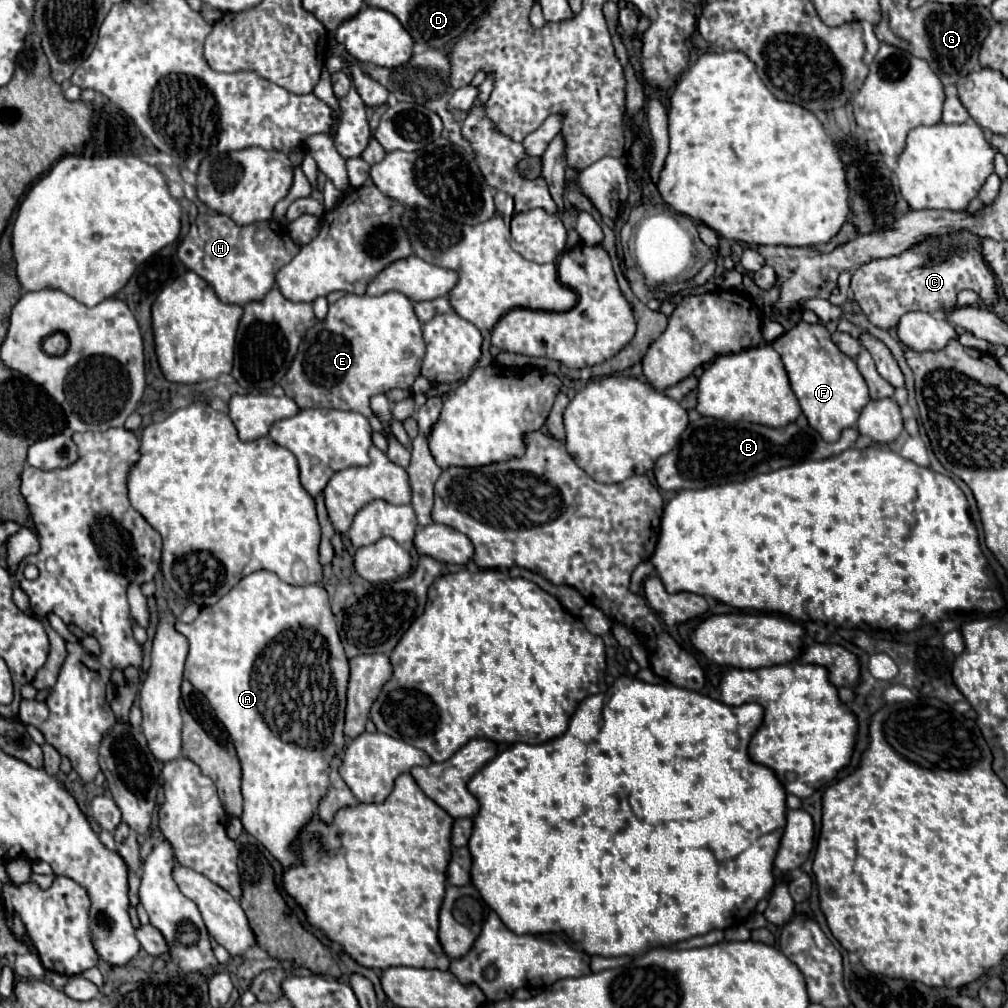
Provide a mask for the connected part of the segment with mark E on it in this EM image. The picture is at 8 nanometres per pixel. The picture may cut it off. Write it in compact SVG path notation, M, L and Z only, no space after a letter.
M347 294L329 304L325 320L319 320L309 328L289 372L279 384L299 408L337 408L359 412L371 422L375 432L383 432L381 422L369 408L371 396L385 394L399 386L411 388L419 376L423 356L425 342L421 336L421 322L413 312L413 302L405 294Z

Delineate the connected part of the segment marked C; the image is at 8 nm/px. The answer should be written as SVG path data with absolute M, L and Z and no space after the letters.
M959 232L959 234L949 234L941 238L925 238L917 246L909 248L907 252L899 256L891 256L885 260L871 260L863 264L859 272L851 276L851 290L855 300L859 302L861 312L867 316L867 320L883 330L893 330L899 322L899 318L907 312L913 310L923 310L923 312L939 312L939 310L949 310L957 304L955 296L959 290L975 290L987 304L993 304L997 300L997 286L995 286L995 276L985 264L981 256L981 240L971 234L971 232Z

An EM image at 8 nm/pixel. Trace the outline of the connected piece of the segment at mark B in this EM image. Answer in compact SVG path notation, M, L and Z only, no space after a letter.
M699 418L697 422L689 422L677 446L657 460L653 474L661 490L707 488L727 482L741 482L761 472L771 472L789 464L837 456L849 446L853 446L857 436L859 432L855 428L847 428L841 432L837 442L825 442L813 428L799 428L797 424L769 428L749 422L737 424L715 418Z

